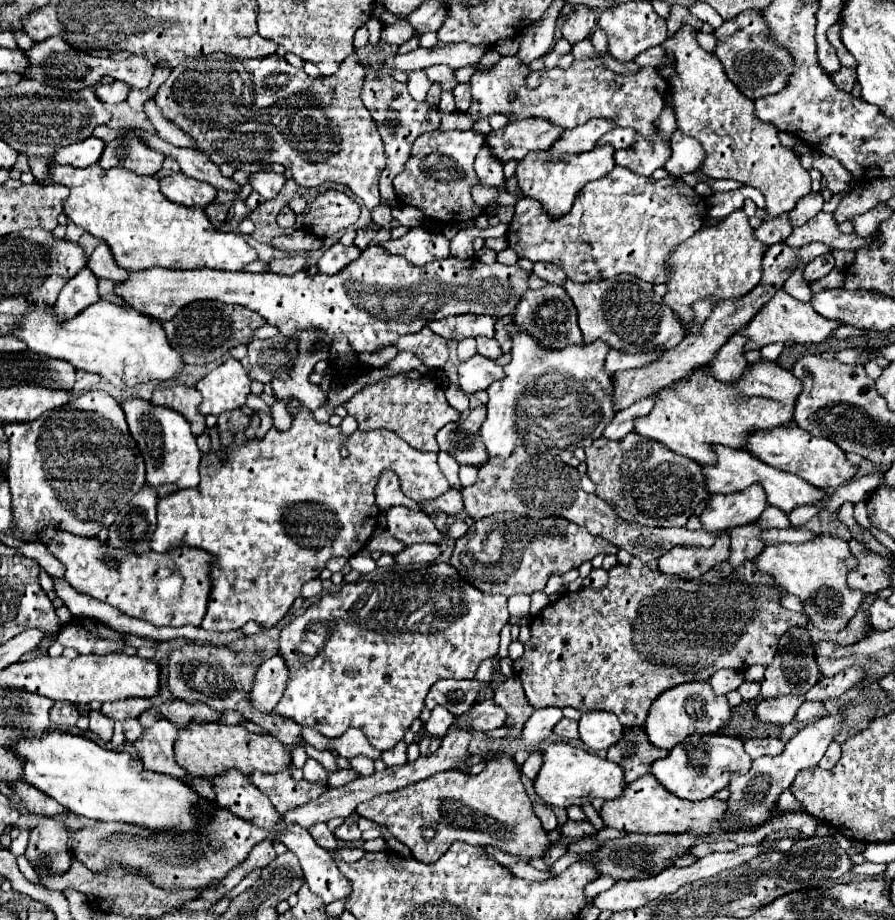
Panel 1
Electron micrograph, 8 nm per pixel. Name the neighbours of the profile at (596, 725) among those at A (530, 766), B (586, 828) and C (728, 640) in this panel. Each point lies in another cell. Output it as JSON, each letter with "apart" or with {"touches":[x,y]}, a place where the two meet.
{"A":"apart","B":"apart","C":{"touches":[609,712]}}

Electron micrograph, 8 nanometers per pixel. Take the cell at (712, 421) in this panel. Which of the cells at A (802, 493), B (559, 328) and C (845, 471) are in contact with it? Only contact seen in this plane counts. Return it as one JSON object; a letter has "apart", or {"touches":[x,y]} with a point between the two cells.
{"A":{"touches":[716,454]},"B":"apart","C":{"touches":[764,430]}}

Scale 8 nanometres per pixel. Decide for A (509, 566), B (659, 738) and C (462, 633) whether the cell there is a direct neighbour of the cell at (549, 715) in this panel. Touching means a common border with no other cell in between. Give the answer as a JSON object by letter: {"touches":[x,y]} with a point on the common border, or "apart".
{"A":"apart","B":"apart","C":"apart"}

